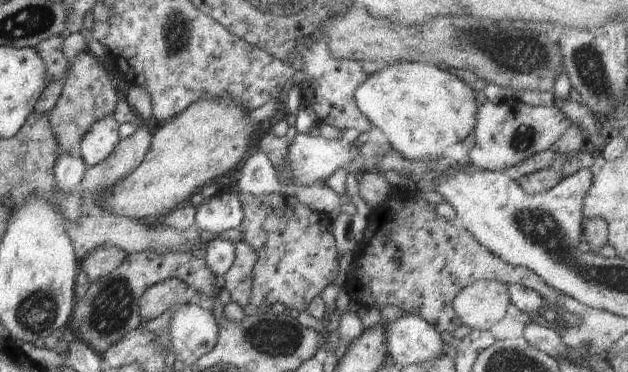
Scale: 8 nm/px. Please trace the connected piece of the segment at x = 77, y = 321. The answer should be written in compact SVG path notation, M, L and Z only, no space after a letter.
M203 246L190 252L137 252L127 254L123 263L103 279L92 282L82 301L74 307L71 327L75 337L85 342L93 351L102 355L116 344L124 333L138 328L142 321L138 301L143 292L156 283L177 278L184 281L190 292L199 291L211 296L215 288L215 275L207 267Z

